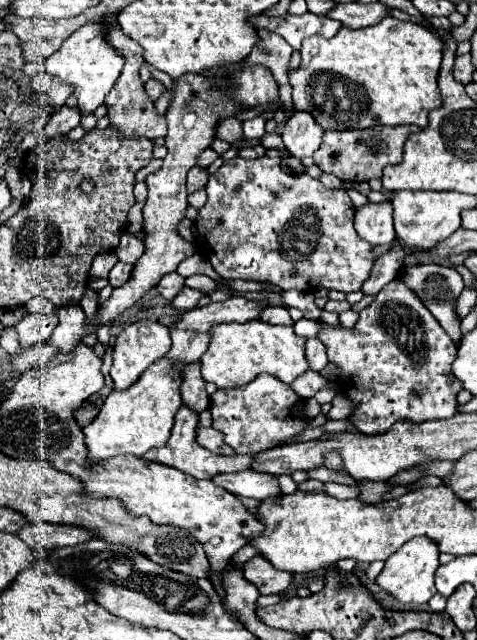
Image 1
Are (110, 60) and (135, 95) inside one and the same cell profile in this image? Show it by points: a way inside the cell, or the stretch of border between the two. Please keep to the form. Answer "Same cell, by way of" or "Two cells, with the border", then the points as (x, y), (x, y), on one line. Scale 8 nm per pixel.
Two cells, with the border (105, 100), (107, 94), (109, 94), (111, 88), (113, 88), (121, 75), (124, 58), (120, 52), (117, 52), (104, 39), (104, 34)

